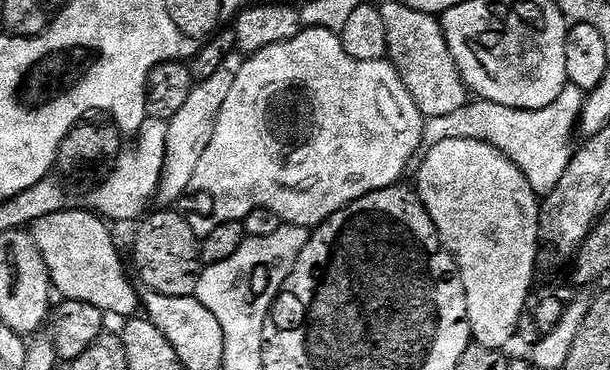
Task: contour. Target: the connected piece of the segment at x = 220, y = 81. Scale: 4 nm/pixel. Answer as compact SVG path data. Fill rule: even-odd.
M233 51L229 53L227 59L222 63L222 67L218 67L218 71L214 71L214 75L210 75L210 79L193 84L192 90L190 91L190 99L186 99L186 104L183 105L182 111L178 111L178 115L174 115L174 119L168 122L168 130L166 131L166 163L164 164L164 170L160 176L160 187L158 190L158 201L161 201L161 206L172 207L176 200L179 199L183 193L187 194L192 187L192 180L194 179L194 170L198 167L198 159L202 159L202 154L206 151L206 147L210 147L210 138L214 136L214 127L218 123L218 115L222 111L222 103L226 103L226 95L230 95L230 87L234 87L234 79L238 79L238 71L242 71L244 66L245 58L241 56L239 52Z

